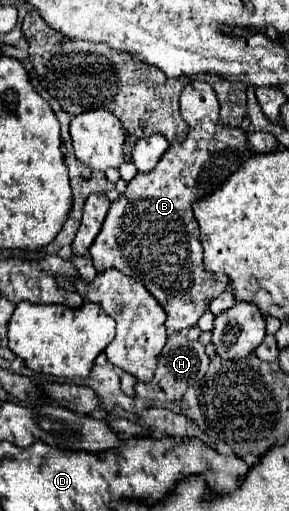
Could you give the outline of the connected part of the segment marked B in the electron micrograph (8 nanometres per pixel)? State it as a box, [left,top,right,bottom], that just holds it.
[88,81,252,331]

